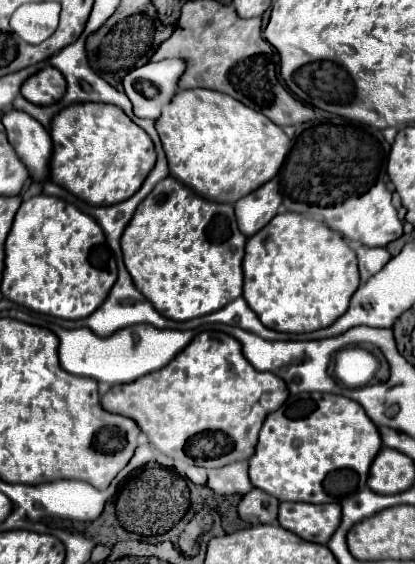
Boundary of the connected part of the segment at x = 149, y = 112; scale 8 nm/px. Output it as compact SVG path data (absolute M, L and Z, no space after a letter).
M159 61L147 63L125 75L123 87L133 103L133 113L143 119L157 119L161 105L171 101L177 91L179 73L183 71L183 61Z

